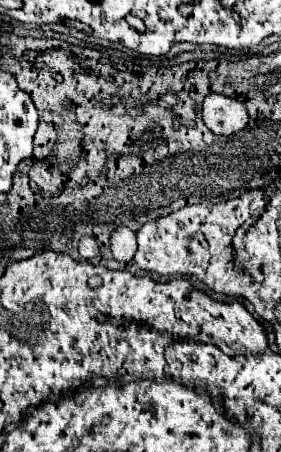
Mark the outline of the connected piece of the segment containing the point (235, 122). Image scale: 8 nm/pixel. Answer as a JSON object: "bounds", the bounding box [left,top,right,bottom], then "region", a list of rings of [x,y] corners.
{"bounds":[203,93,249,135],"region":[[[211,93],[203,101],[203,123],[215,135],[233,135],[247,127],[249,111],[247,107],[221,93]]]}

